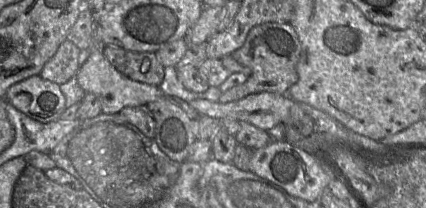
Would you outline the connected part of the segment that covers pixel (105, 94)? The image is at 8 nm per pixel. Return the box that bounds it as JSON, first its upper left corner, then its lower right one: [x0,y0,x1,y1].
[74,46,165,114]

